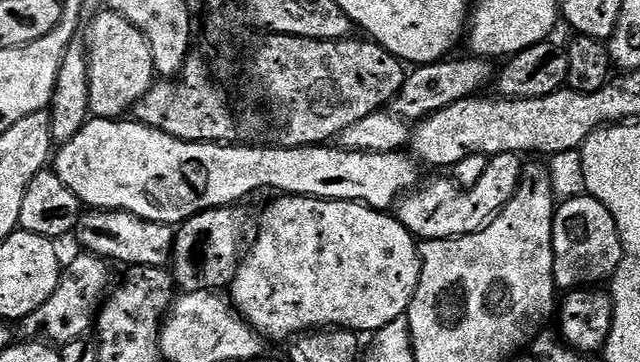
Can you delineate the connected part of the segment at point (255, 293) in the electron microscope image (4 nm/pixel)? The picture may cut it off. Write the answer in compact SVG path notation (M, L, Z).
M278 195L273 199L275 201L263 211L262 218L258 221L258 234L255 235L254 242L251 245L249 242L244 256L238 262L238 274L234 276L234 282L228 286L229 300L238 310L238 314L253 327L259 337L267 342L283 341L286 343L301 334L327 327L352 329L359 335L365 335L365 333L373 335L388 323L395 321L396 318L407 316L420 279L422 258L416 238L398 222L397 216L386 211L371 209L369 205L361 205L358 201L325 201L323 197L292 197L289 195Z

